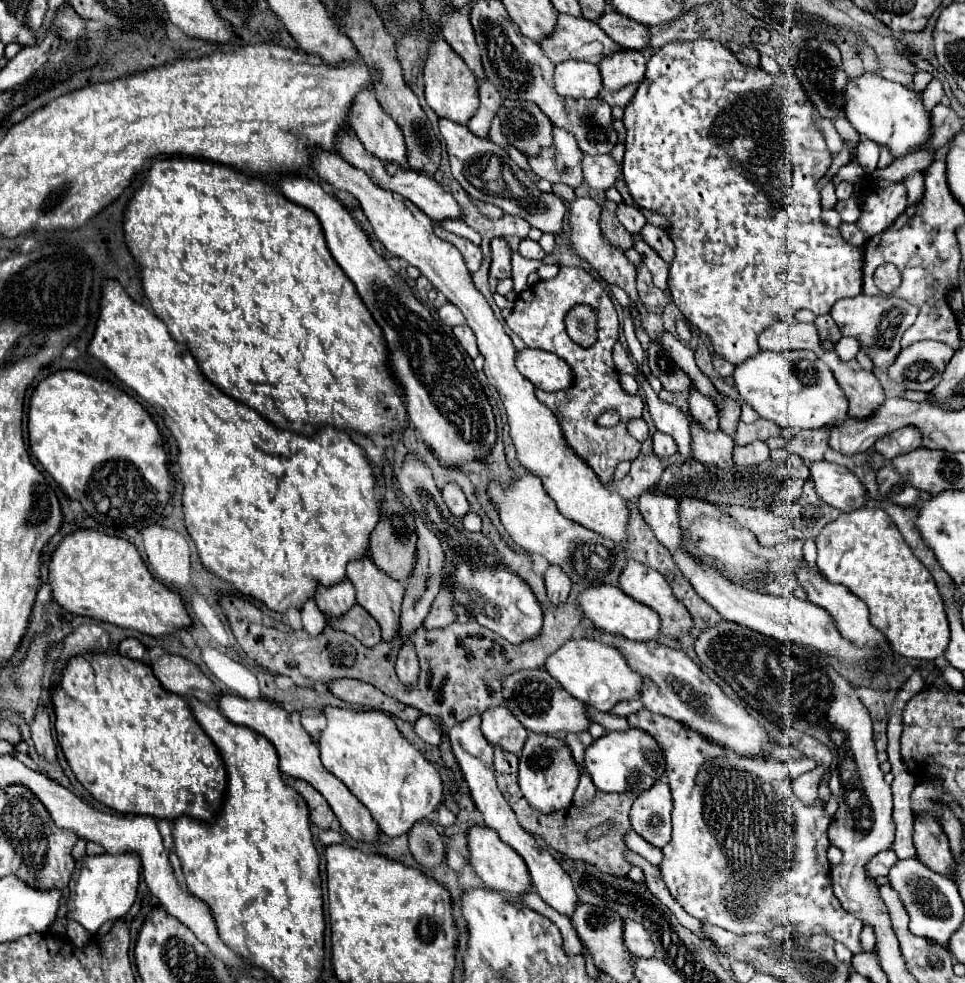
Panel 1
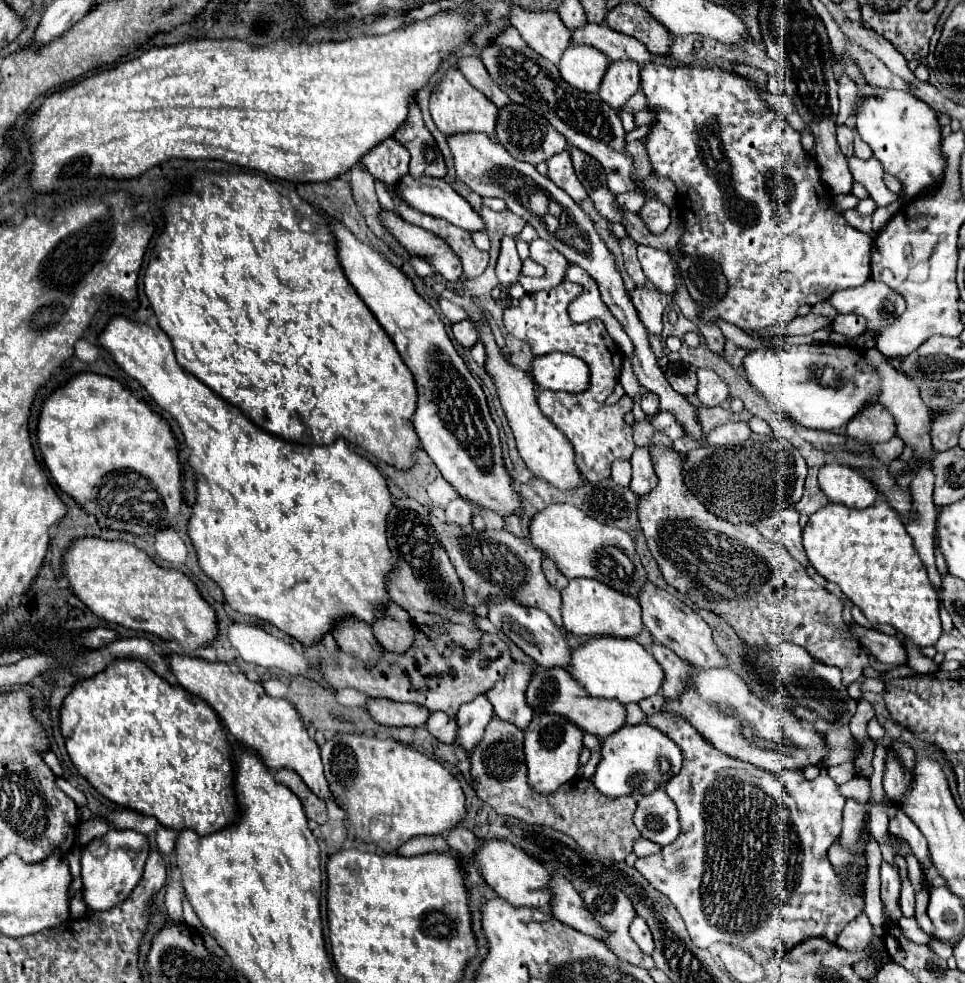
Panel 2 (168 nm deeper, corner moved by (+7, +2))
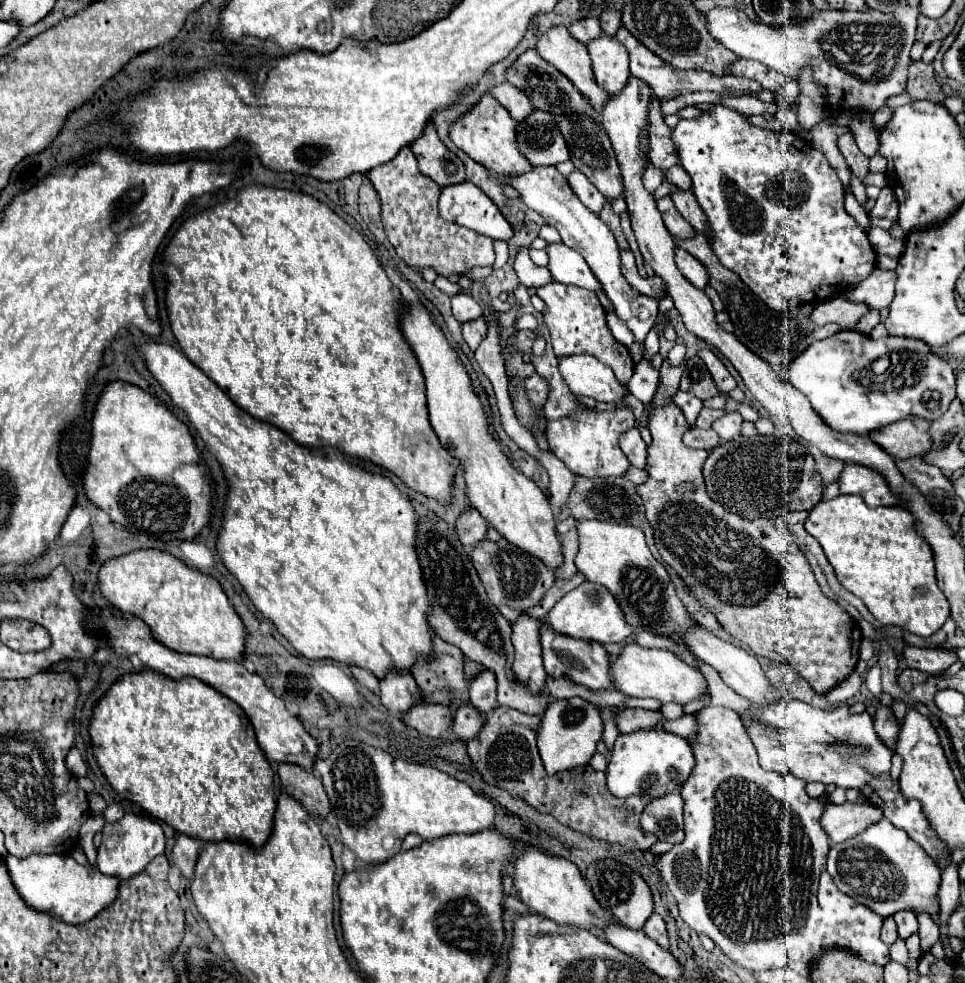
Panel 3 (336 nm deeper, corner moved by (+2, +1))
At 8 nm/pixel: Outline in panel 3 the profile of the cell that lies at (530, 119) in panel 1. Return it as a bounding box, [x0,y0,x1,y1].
[517,111,569,165]

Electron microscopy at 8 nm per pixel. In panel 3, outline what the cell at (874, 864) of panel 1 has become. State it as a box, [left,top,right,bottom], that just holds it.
[893,911,919,941]

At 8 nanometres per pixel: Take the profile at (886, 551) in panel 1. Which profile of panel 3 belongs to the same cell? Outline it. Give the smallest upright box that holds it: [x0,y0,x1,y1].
[805,495,949,637]

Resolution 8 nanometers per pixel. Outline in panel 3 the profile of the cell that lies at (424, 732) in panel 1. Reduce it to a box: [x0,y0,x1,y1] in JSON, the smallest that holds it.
[453,705,485,741]

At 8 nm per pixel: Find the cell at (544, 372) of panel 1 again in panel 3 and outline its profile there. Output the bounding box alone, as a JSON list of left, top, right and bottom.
[559,355,627,403]

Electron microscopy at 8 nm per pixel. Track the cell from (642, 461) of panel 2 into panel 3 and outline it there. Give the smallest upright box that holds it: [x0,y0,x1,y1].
[619,427,647,467]

